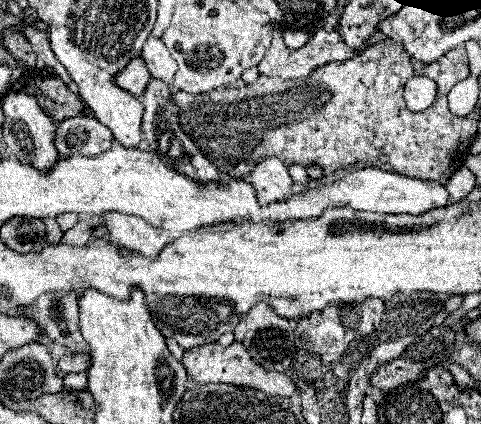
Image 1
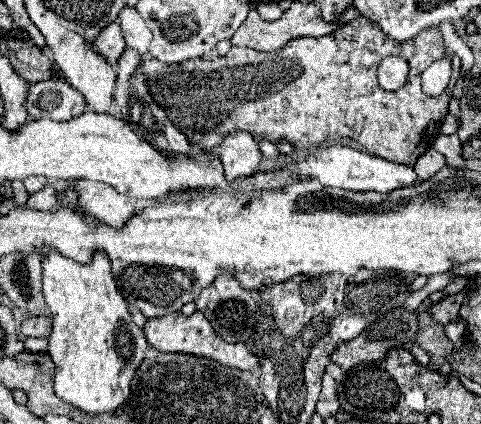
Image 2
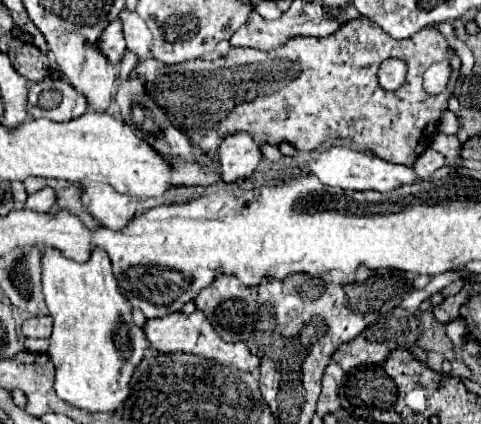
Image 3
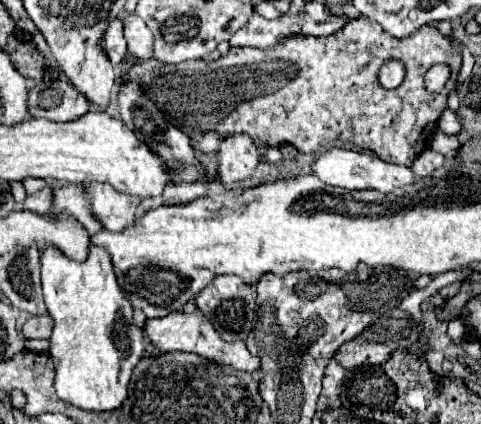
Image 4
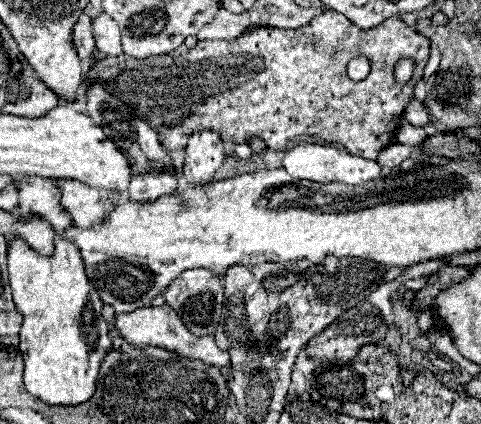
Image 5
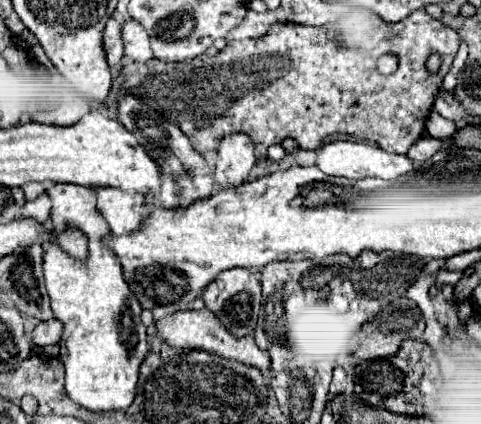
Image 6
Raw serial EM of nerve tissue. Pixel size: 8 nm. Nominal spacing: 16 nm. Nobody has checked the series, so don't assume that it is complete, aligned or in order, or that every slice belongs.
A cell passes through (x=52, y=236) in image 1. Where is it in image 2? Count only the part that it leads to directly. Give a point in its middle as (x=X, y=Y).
(x=20, y=193)

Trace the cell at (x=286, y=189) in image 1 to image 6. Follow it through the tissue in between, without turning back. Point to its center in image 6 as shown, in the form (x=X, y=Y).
(x=236, y=154)

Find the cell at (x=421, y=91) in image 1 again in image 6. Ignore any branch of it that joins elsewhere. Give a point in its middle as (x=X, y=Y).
(x=387, y=64)

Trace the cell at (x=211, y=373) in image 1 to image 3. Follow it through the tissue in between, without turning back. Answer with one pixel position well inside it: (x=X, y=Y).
(x=175, y=333)

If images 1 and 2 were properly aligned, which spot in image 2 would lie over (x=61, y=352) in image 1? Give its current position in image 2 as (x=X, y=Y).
(x=23, y=315)

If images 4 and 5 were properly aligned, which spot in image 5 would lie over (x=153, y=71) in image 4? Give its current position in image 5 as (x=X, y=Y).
(x=120, y=66)

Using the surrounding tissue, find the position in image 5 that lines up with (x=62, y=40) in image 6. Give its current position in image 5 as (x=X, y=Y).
(x=34, y=32)

